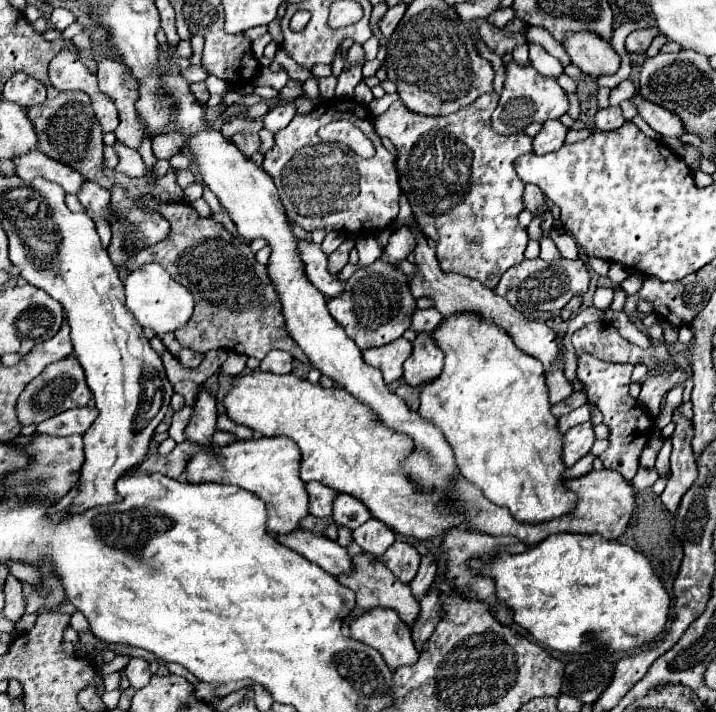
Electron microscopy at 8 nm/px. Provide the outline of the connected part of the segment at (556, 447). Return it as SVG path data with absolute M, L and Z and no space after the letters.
M463 311L463 313L455 313L455 315L447 315L437 331L431 333L433 341L437 343L437 347L441 347L441 351L445 353L445 369L441 373L441 377L437 377L431 385L429 385L429 391L421 391L421 405L419 405L419 413L433 421L441 431L443 435L447 437L449 445L453 447L455 451L455 459L457 459L457 467L459 467L459 473L469 481L473 483L475 487L479 487L483 491L483 495L493 501L495 505L501 505L501 507L507 507L509 513L521 521L521 523L545 523L549 519L557 519L561 515L567 515L571 511L575 511L575 505L577 505L577 495L573 495L571 489L565 487L565 463L563 463L563 433L559 431L559 417L555 417L551 413L551 405L549 405L549 399L547 399L547 385L545 385L545 371L541 367L541 361L527 355L525 351L521 351L515 341L511 339L509 333L503 331L503 327L499 327L497 323L493 323L493 319L485 319L481 317L477 311Z

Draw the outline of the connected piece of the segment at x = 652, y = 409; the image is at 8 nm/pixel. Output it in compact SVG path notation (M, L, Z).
M677 368L675 371L652 376L645 381L641 386L641 391L638 396L638 402L652 416L656 417L660 412L660 403L662 397L672 389L673 386L683 385L685 387L685 400L688 402L691 399L693 390L693 379L686 372Z

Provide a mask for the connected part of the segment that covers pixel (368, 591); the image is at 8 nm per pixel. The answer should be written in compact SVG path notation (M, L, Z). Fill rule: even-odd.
M361 553L361 555L357 555L357 557L353 559L353 565L355 565L353 573L341 575L337 581L339 581L343 587L355 591L355 597L357 597L355 603L357 603L359 609L369 609L369 607L377 607L377 605L379 605L379 607L389 607L389 609L395 609L395 611L399 613L399 617L401 617L407 625L411 625L411 623L415 621L415 617L417 617L417 613L419 613L419 603L417 603L415 597L411 595L409 587L407 587L405 583L401 583L399 579L395 579L395 575L393 575L379 559L375 559L375 555Z

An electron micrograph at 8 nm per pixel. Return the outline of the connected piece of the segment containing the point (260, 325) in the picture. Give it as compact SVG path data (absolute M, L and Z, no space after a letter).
M147 195L145 203L155 207L171 223L171 231L163 241L137 253L127 267L133 271L147 263L157 263L165 267L165 271L177 283L195 295L193 319L189 319L189 323L175 333L183 347L199 353L207 353L211 349L229 349L257 359L263 359L273 349L281 349L291 353L295 359L309 363L301 347L297 347L297 343L285 331L281 303L273 291L273 285L269 283L267 267L255 261L255 253L251 253L247 243L233 237L215 219L199 217L197 211L185 201L155 203Z

